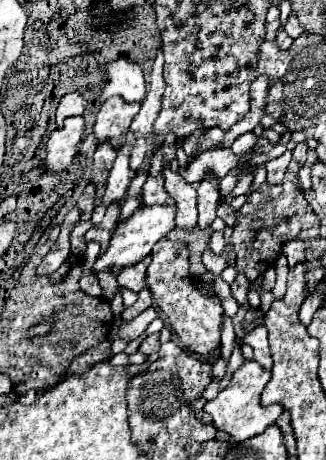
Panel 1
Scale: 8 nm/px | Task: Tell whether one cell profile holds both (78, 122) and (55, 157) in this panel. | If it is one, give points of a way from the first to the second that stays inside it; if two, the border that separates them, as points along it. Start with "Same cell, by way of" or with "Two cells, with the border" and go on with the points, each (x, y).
Same cell, by way of (59, 138)

